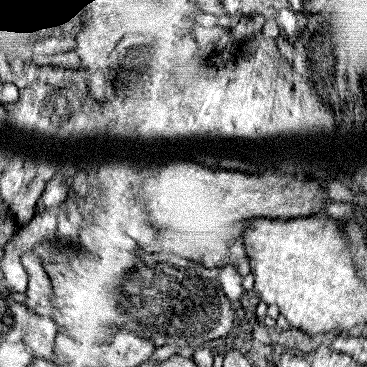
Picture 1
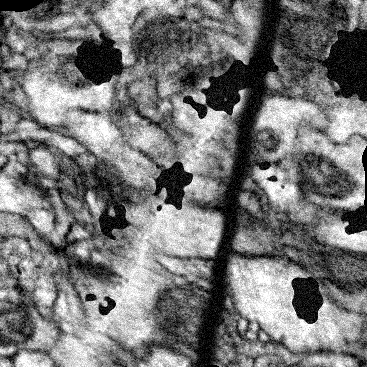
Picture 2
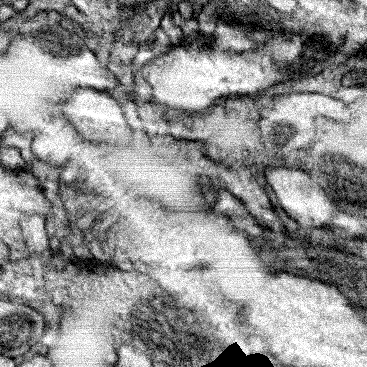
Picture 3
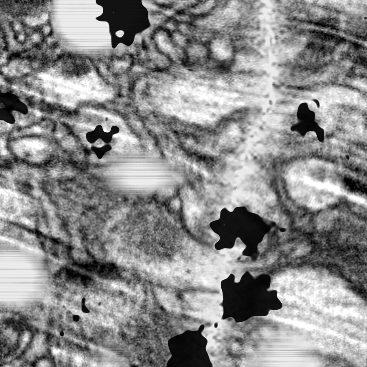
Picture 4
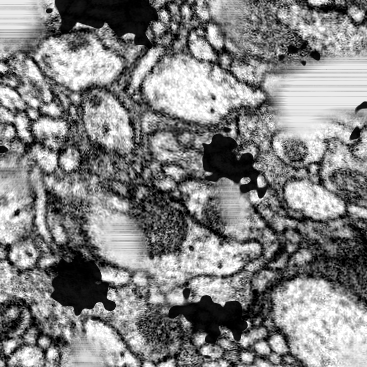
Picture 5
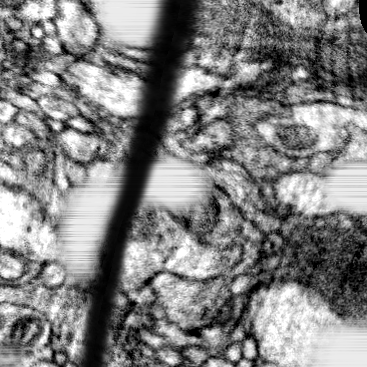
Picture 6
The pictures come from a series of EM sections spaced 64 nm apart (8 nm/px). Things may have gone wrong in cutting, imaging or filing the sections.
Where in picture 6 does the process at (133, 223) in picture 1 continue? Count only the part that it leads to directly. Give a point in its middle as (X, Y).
(141, 297)

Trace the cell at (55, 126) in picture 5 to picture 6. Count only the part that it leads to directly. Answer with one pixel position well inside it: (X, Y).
(82, 147)

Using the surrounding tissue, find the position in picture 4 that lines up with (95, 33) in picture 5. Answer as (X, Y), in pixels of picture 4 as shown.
(93, 61)

